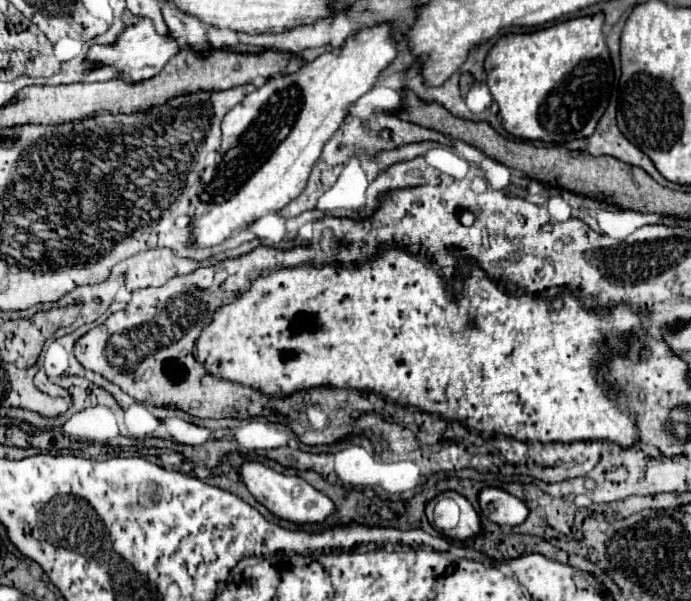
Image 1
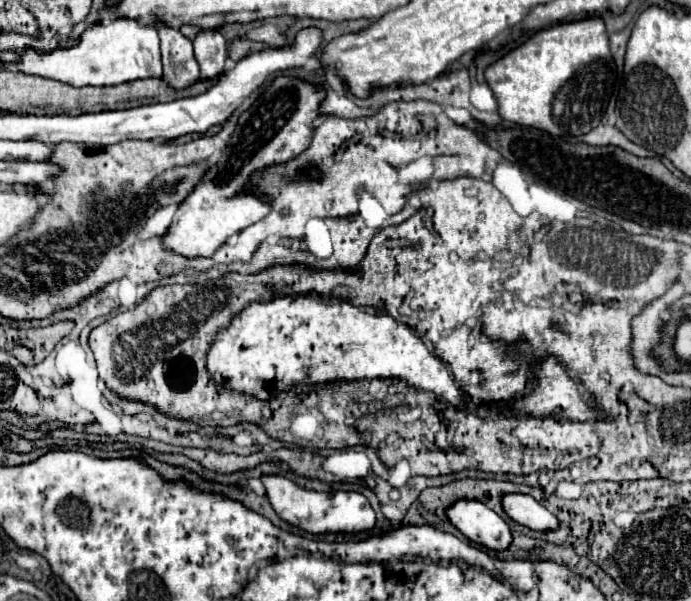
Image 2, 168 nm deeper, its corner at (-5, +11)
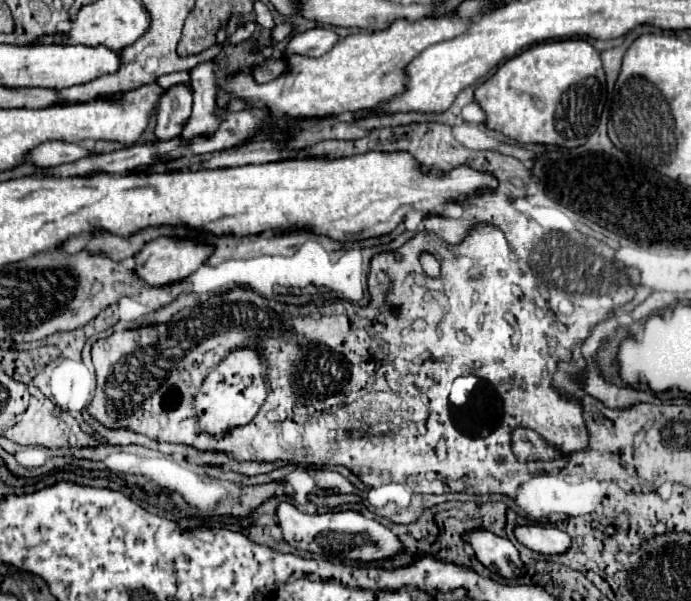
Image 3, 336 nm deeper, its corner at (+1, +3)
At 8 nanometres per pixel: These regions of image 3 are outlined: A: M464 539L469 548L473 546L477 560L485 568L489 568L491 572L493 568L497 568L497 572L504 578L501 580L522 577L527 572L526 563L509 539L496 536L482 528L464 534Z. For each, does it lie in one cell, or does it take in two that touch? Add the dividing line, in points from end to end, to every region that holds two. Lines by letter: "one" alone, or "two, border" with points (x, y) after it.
A: one

